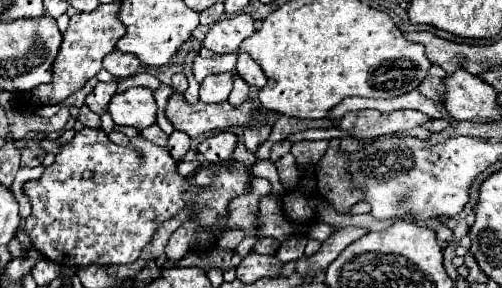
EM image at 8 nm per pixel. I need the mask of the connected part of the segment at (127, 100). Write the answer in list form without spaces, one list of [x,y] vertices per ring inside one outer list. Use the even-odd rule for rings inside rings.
[[[135,86],[121,94],[115,94],[111,98],[109,112],[115,124],[135,126],[143,130],[155,124],[157,118],[157,102],[153,98],[153,90],[145,86]]]

